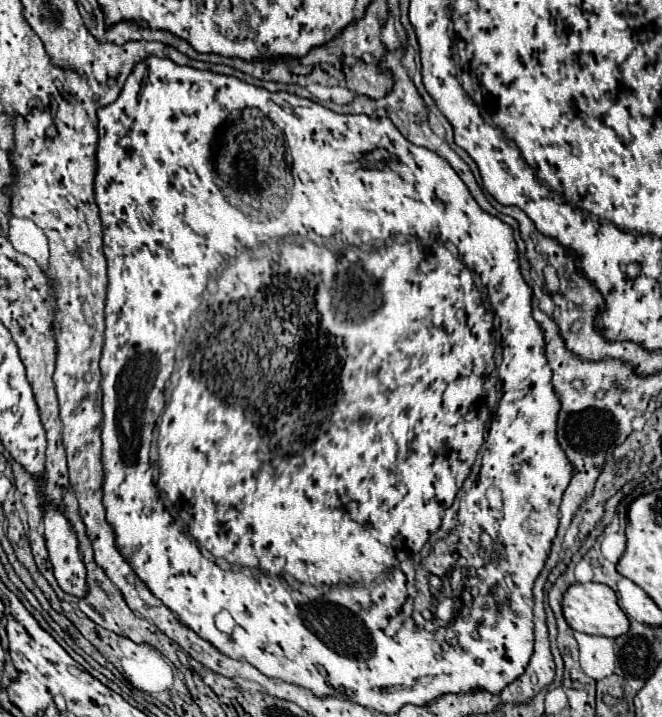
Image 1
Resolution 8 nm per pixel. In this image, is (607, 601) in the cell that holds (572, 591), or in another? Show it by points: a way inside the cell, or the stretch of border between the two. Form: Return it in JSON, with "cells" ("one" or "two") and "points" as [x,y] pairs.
{"cells":"one","points":[[601,607]]}

